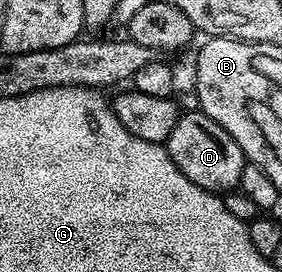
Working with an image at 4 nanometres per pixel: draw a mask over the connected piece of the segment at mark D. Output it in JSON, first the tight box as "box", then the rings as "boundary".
{"box":[166,111,246,194],"boundary":[[[185,111],[170,130],[170,138],[166,141],[166,147],[174,166],[190,178],[198,186],[202,186],[208,192],[223,194],[229,190],[235,189],[242,178],[242,170],[246,163],[246,157],[243,150],[214,122],[214,118],[207,116],[202,111]]]}

